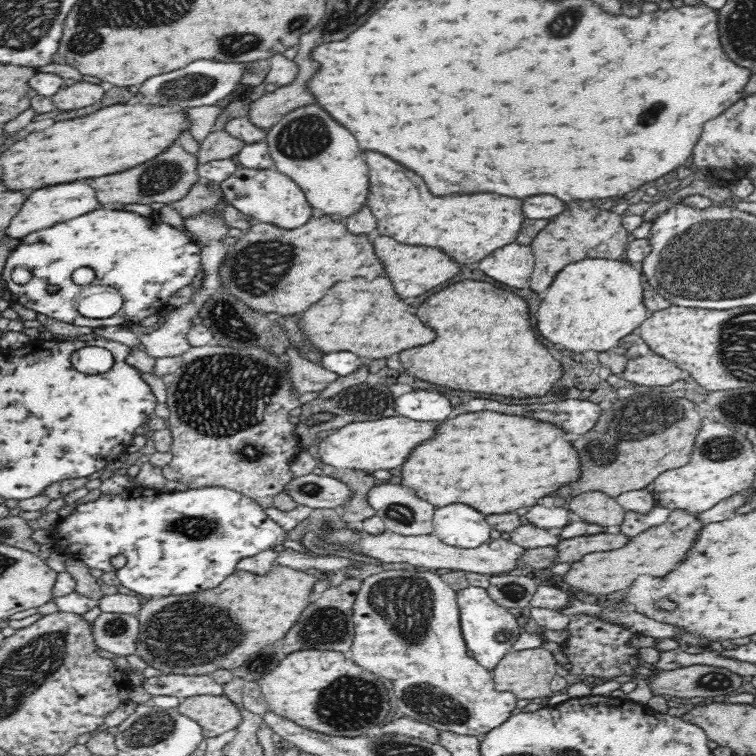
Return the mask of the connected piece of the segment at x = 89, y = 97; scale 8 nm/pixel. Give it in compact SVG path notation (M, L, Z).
M86 81L77 82L67 88L60 89L51 96L54 108L63 111L86 108L93 106L103 97L107 86L88 83Z

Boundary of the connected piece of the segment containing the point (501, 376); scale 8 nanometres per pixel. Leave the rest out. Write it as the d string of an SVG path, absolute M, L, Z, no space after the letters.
M462 280L430 296L422 306L416 308L416 314L436 332L436 340L432 344L398 353L404 371L414 378L452 390L525 398L548 394L562 377L560 362L554 360L536 338L528 314L528 304L512 292L500 290L485 281Z

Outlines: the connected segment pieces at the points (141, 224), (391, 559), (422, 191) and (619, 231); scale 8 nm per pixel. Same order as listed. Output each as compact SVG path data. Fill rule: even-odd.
M116 206L87 212L74 220L27 234L8 254L1 278L18 303L50 318L93 329L137 325L150 314L158 315L172 294L194 280L200 267L200 252L197 243L177 228L162 222L157 215L144 217ZM16 266L27 266L33 272L33 279L24 285L14 283L10 274ZM82 266L94 268L96 274L106 268L104 286L112 286L120 292L123 305L111 317L88 318L76 309L80 288L72 282L72 272ZM49 286L56 286L56 293L49 292Z
M340 529L333 533L324 535L323 538L328 542L338 542L344 544L354 550L354 552L362 552L372 558L378 558L382 562L389 563L390 567L395 565L412 564L417 568L440 570L440 568L448 568L451 571L465 571L476 572L476 574L484 575L500 575L506 574L514 568L524 566L520 562L520 556L525 550L519 547L511 540L504 539L493 540L490 539L487 543L481 544L478 548L458 548L444 544L434 533L424 536L402 536L386 529L379 535L372 535L363 530L354 532L352 529Z
M366 152L370 168L370 188L367 206L378 218L378 232L402 244L429 246L446 253L460 264L480 262L491 252L512 244L522 228L522 200L492 194L472 196L432 196L420 176L400 168L378 152Z
M574 200L566 206L562 216L556 216L542 232L539 232L531 242L531 251L535 258L529 286L536 292L546 290L556 274L568 266L586 259L617 259L622 256L631 239L628 230L622 225L622 216L619 210L598 210L594 208L596 202Z

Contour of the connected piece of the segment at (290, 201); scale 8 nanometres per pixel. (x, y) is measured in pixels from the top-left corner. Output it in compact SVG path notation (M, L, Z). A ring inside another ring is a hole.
M238 166L232 176L219 183L219 188L225 200L242 214L251 216L253 222L272 224L285 231L306 224L310 217L316 215L304 191L290 177L275 168L258 170Z

